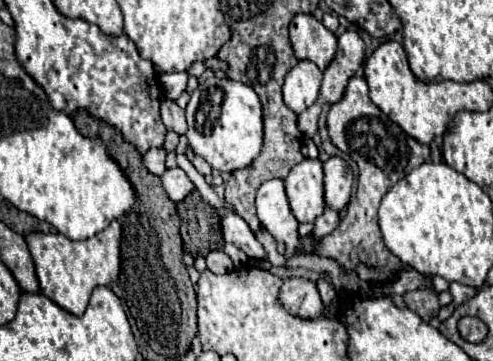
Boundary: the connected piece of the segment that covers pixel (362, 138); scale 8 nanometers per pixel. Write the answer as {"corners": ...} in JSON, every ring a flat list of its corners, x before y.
{"corners":[[356,75,350,79,342,101,334,103,328,113,328,133,332,143,348,153,358,165,358,191,350,201,350,207,340,221,340,225,326,237,322,237,316,253,336,259,342,267,352,269,364,281,394,281,396,273,404,269,404,263,388,251,382,241,378,227,378,207,382,195,410,169,422,165,430,157,430,147,420,145,416,139,408,137,396,123,392,123,368,97,368,83,364,77]]}

